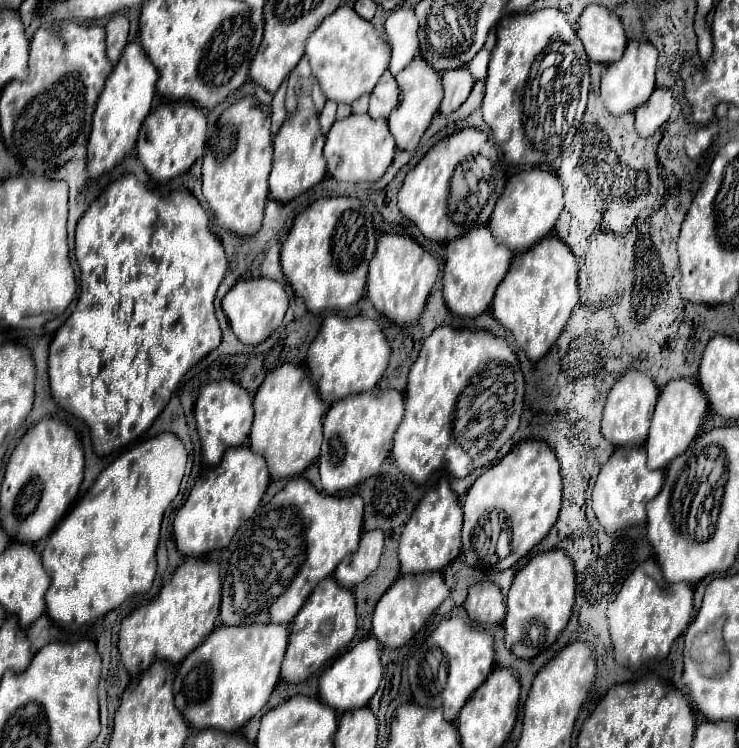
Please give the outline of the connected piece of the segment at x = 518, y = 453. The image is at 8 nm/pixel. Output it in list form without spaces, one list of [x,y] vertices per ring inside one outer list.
[[[524,440],[518,442],[496,466],[486,470],[476,482],[470,486],[462,512],[464,516],[464,530],[462,530],[462,554],[466,556],[468,566],[474,566],[482,572],[498,572],[514,566],[522,556],[526,556],[534,546],[538,546],[550,528],[558,520],[562,502],[562,474],[560,462],[550,446],[542,440]]]

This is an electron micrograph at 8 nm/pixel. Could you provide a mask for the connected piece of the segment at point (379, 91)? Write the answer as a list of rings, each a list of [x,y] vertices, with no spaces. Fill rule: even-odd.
[[[386,70],[370,94],[368,114],[372,118],[386,118],[392,112],[392,108],[396,108],[396,104],[398,104],[398,86],[392,74]]]

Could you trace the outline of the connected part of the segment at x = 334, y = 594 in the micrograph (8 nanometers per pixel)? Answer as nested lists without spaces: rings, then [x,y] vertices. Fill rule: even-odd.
[[[324,578],[316,584],[306,604],[292,622],[288,650],[282,662],[282,678],[290,684],[304,682],[322,668],[324,662],[346,650],[356,632],[356,600],[350,588],[340,586],[334,578]]]

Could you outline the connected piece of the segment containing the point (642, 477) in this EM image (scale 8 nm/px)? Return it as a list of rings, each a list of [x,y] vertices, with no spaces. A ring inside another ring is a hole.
[[[644,446],[616,448],[596,478],[592,492],[592,510],[606,532],[618,532],[622,528],[642,524],[646,522],[646,504],[662,490],[662,484],[664,472],[650,472],[646,468]]]

